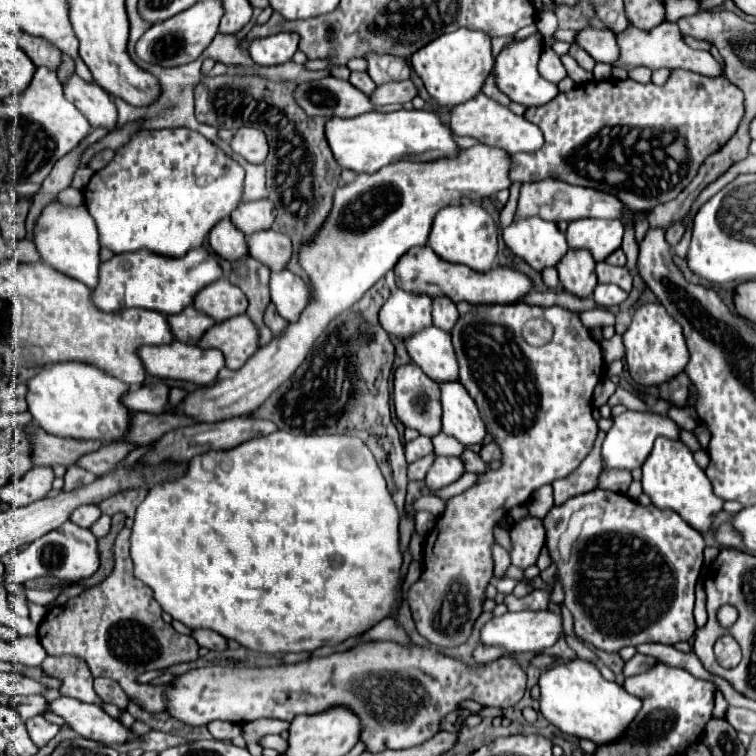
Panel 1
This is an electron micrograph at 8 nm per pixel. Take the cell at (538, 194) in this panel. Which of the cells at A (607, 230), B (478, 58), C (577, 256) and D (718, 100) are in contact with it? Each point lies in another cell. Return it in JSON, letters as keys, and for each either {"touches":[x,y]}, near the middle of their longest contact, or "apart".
{"A":{"touches":[595,217]},"B":"apart","C":"apart","D":{"touches":[585,187]}}

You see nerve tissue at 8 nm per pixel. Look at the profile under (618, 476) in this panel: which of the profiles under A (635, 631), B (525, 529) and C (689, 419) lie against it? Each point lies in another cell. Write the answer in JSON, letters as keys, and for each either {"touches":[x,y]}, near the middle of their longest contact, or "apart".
{"A":{"touches":[611,490]},"B":"apart","C":"apart"}

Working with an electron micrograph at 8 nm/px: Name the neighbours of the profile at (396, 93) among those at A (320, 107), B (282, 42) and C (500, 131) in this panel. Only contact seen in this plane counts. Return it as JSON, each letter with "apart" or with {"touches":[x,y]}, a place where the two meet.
{"A":{"touches":[371,102]},"B":"apart","C":"apart"}

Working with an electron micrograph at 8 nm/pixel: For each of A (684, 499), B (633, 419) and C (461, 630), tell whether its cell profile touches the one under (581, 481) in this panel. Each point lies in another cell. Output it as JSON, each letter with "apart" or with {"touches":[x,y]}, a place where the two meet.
{"A":"apart","B":{"touches":[600,452]},"C":{"touches":[579,464]}}

